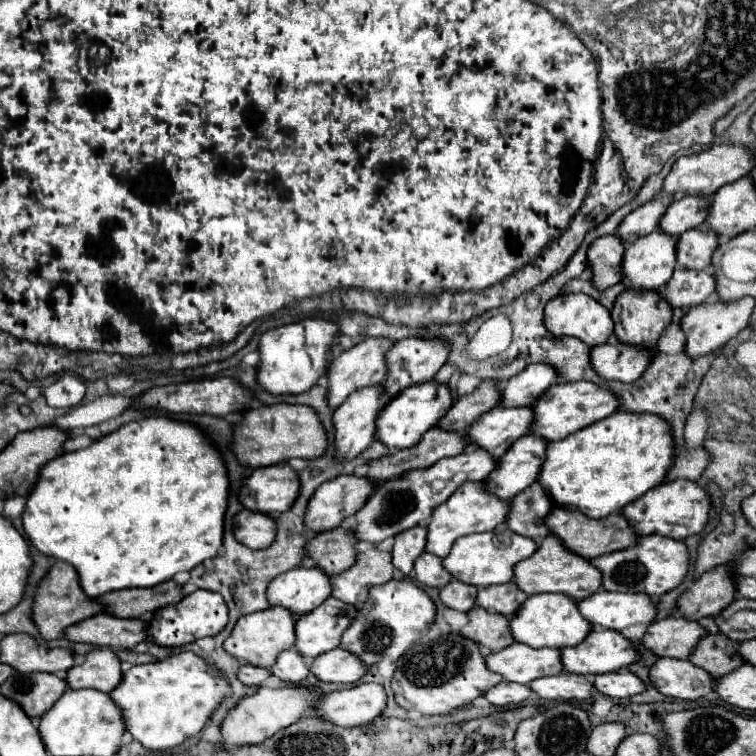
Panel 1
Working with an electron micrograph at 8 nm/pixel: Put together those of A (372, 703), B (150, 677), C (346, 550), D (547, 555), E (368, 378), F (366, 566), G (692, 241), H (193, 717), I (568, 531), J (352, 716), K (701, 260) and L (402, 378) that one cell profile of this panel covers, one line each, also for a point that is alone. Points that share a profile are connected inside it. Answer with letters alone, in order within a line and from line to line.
A J
B H
C
D
E
F
G K
I
L

